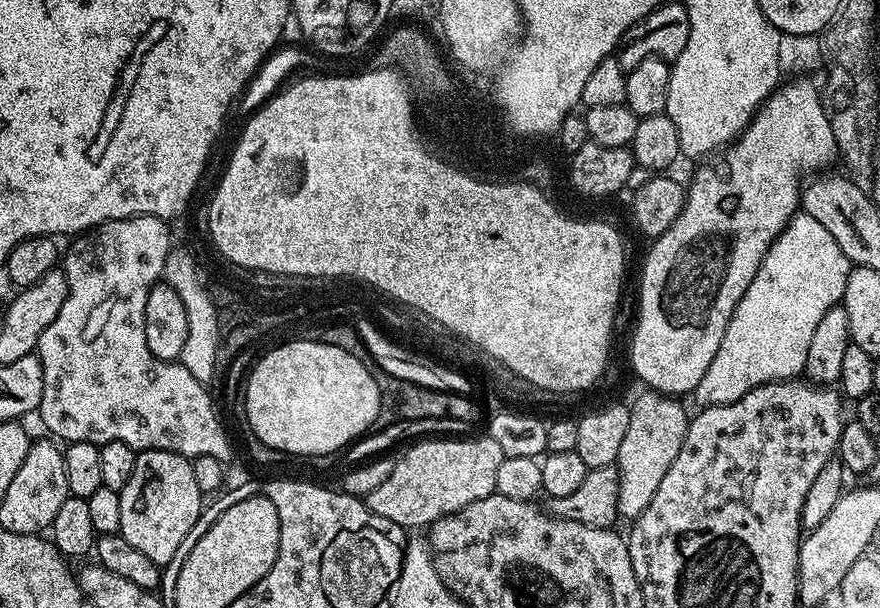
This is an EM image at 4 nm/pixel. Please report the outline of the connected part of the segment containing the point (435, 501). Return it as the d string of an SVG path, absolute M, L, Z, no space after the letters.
M481 436L481 440L424 440L421 444L414 445L404 457L396 460L394 470L390 470L390 478L386 478L386 482L382 482L378 490L366 497L368 509L374 514L382 514L382 518L390 518L390 522L398 522L398 526L405 530L424 527L427 529L444 516L452 516L466 506L493 495L498 466L505 456L492 436Z

